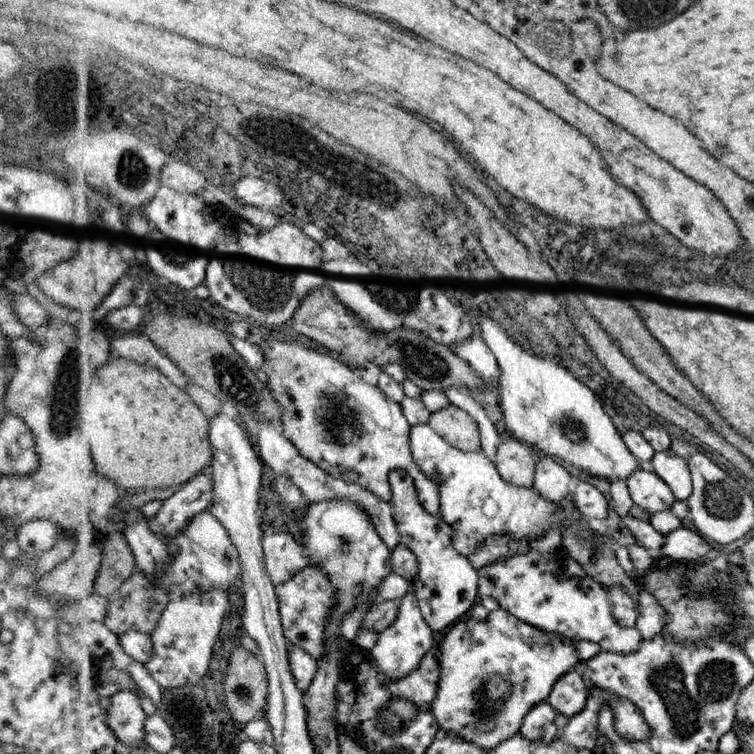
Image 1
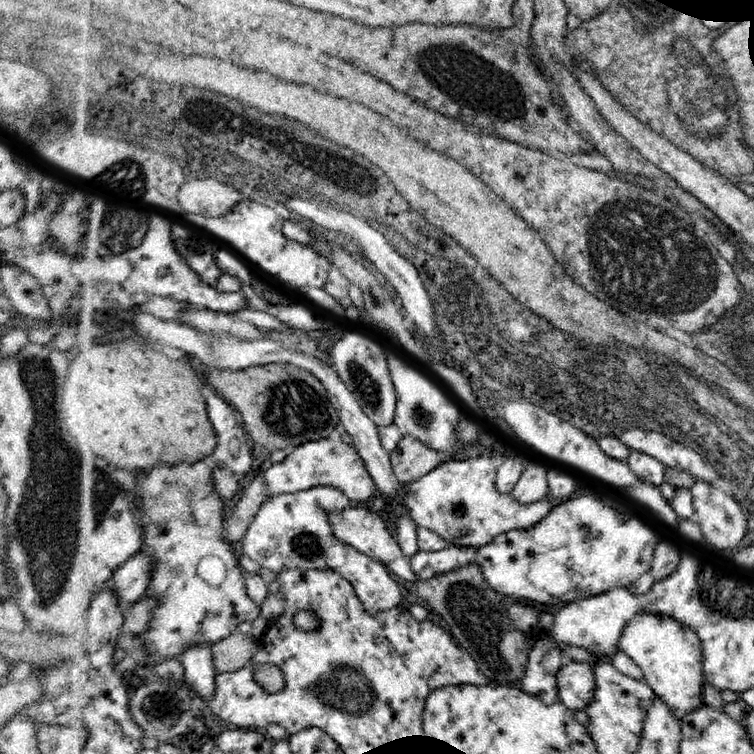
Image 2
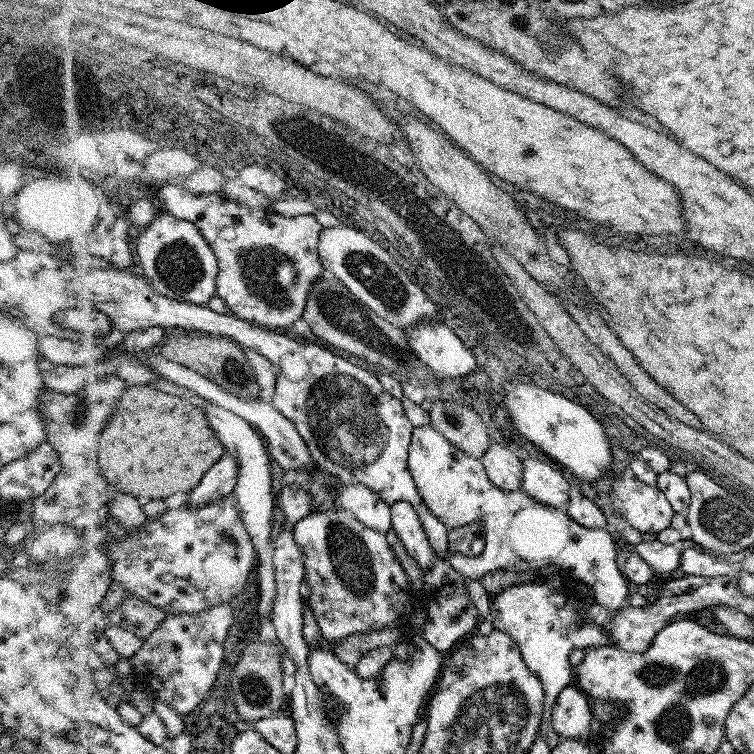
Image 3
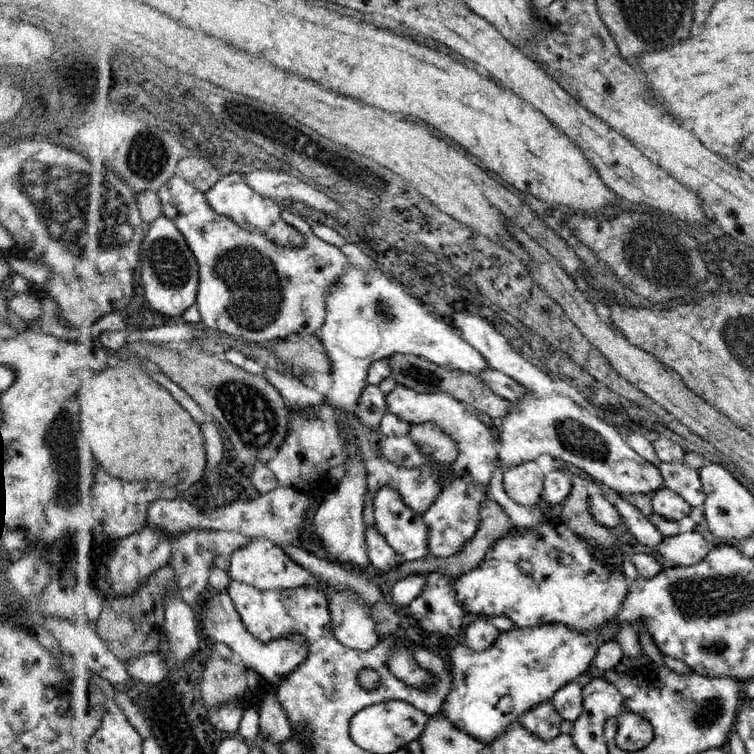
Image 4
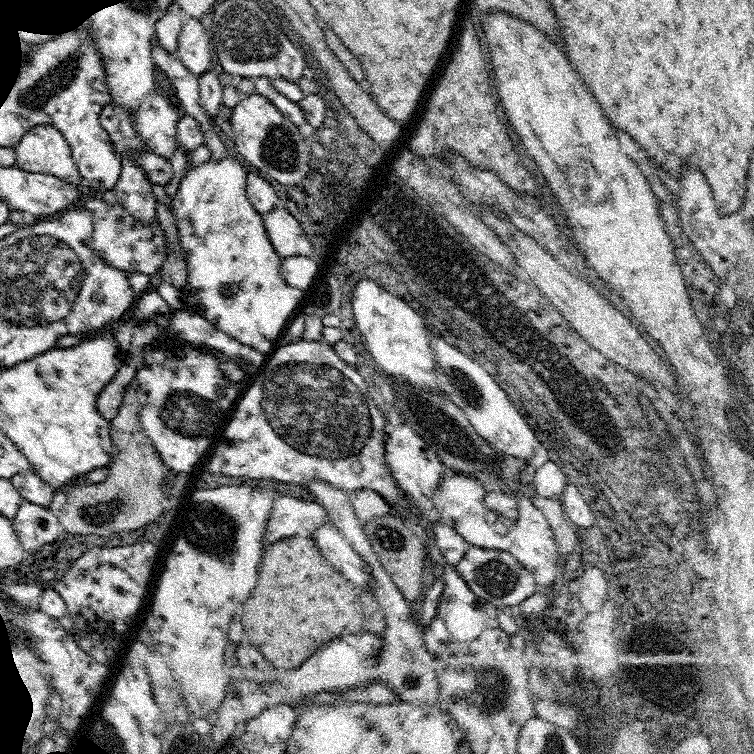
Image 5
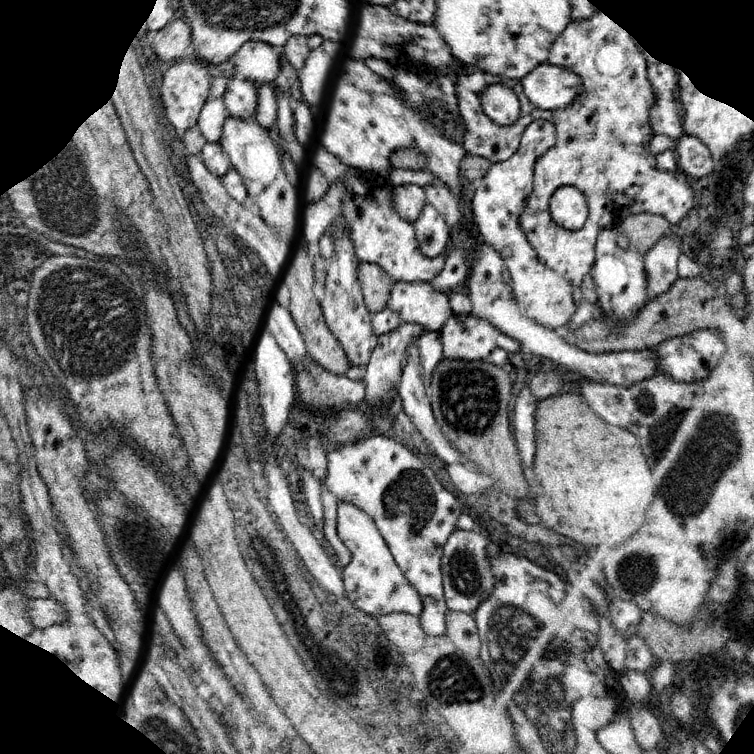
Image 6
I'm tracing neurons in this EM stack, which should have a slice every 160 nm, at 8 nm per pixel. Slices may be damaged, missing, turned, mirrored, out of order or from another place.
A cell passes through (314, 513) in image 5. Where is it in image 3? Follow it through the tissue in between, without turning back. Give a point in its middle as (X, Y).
(222, 480)

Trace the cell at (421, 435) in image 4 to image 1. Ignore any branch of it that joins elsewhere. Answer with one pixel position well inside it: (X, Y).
(457, 428)

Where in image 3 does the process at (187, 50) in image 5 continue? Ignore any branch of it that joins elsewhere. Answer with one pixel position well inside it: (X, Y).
(695, 564)

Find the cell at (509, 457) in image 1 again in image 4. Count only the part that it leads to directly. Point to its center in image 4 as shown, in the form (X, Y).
(524, 483)

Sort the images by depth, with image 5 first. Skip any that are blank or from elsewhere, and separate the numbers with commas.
5, 3, 1, 4, 6, 2

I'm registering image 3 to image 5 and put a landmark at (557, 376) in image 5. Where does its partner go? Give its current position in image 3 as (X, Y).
(378, 186)

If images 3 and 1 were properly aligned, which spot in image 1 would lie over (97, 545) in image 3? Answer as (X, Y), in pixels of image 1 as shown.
(92, 539)

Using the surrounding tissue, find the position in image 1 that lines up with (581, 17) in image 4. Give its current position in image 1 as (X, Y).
(576, 7)

